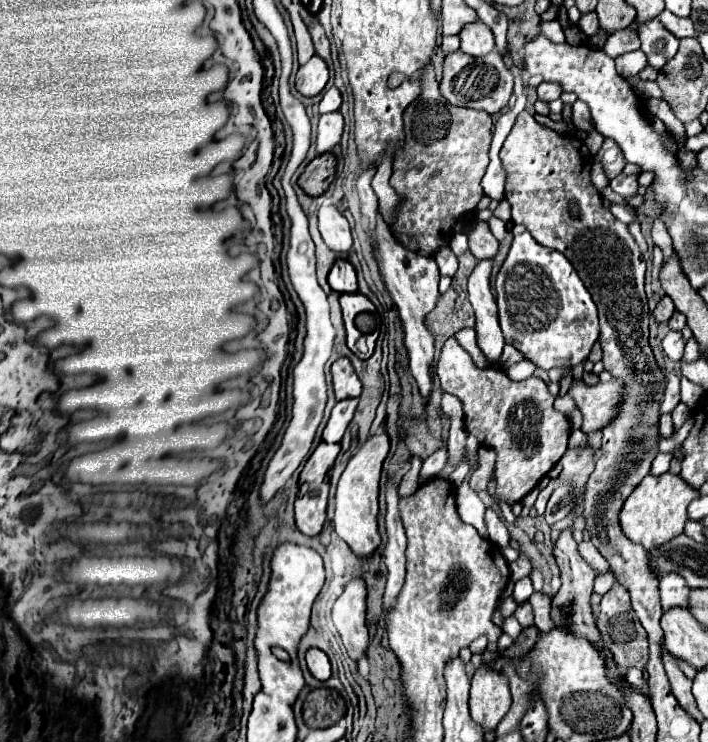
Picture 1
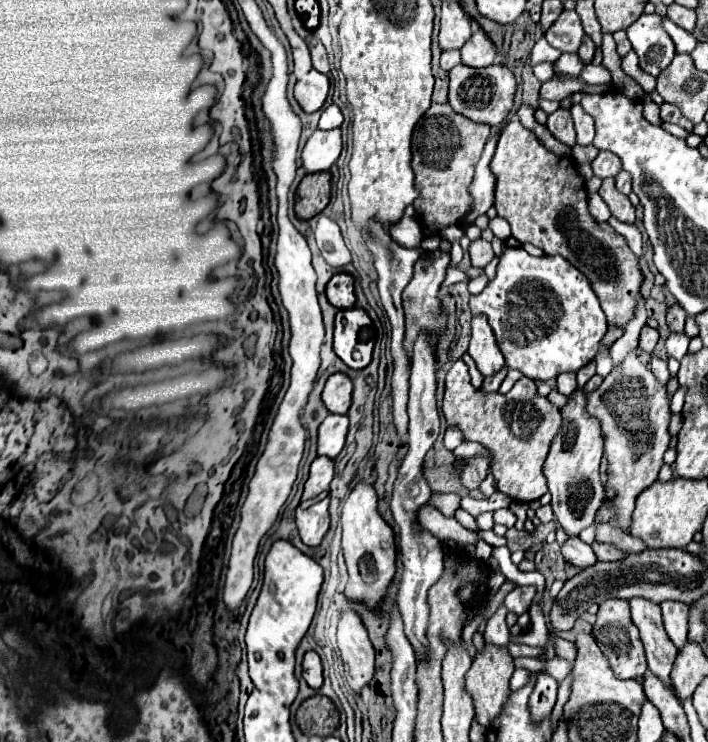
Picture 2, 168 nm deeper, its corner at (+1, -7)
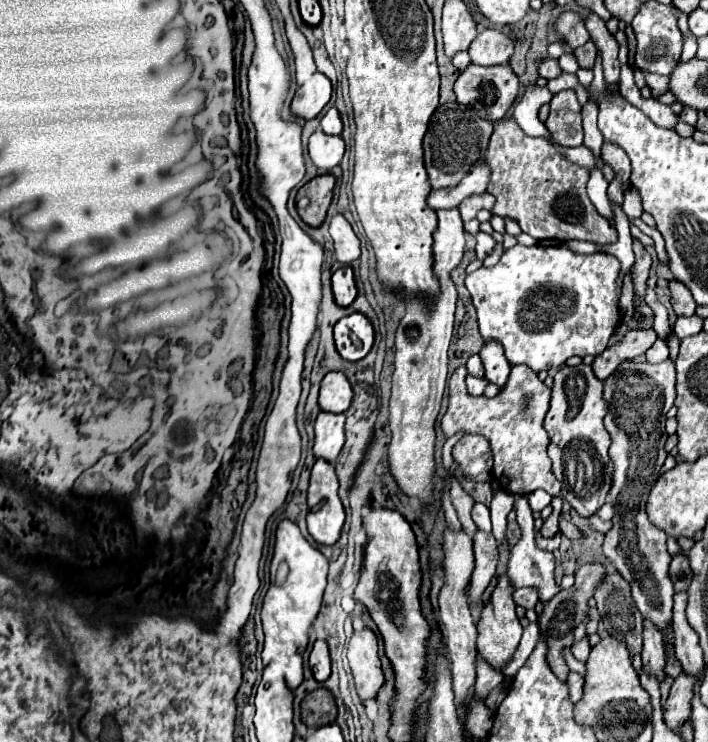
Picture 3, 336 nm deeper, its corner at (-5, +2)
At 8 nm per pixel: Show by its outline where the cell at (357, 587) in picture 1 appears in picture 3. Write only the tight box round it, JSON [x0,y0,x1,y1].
[348,627,384,701]

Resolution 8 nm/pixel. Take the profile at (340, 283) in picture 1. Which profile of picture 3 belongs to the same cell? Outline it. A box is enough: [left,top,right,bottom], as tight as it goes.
[332,267,356,307]

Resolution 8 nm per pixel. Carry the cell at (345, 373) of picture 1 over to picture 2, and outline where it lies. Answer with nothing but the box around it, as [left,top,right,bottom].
[322,372,352,414]

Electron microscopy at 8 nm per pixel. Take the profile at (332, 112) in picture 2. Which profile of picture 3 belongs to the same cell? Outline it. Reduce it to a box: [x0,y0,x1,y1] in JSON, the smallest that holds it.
[320,107,342,135]

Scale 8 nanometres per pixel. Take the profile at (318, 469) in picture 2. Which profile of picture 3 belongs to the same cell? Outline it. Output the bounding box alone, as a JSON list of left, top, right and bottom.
[306,459,346,545]

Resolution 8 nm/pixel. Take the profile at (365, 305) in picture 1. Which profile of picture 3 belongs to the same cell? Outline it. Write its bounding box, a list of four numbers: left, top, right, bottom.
[334,313,374,361]

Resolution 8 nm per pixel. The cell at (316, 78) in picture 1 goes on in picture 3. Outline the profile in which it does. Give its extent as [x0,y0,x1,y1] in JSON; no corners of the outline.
[290,73,332,119]

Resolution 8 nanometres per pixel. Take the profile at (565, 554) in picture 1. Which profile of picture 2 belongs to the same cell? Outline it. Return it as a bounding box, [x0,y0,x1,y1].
[544,388,604,536]

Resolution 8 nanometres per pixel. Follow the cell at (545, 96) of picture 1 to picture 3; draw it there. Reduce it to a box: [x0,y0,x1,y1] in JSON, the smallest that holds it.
[538,57,562,79]

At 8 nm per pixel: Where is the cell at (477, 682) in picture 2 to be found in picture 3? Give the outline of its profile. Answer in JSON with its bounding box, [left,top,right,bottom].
[476,573,522,669]

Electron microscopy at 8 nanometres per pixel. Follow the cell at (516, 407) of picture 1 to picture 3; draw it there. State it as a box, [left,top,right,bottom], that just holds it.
[442,365,560,497]

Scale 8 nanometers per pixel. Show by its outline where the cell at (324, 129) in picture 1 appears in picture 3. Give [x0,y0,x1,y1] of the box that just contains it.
[308,131,344,171]

